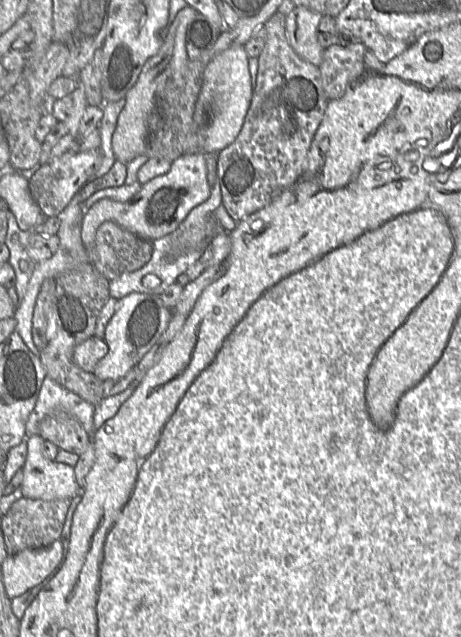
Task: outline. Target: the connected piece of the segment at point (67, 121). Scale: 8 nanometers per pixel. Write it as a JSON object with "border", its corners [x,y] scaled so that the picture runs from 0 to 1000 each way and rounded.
{"border":[[[171,133],[152,148],[108,157],[108,176],[130,192],[137,192],[148,209],[171,214],[169,199],[191,162],[180,137]]]}

